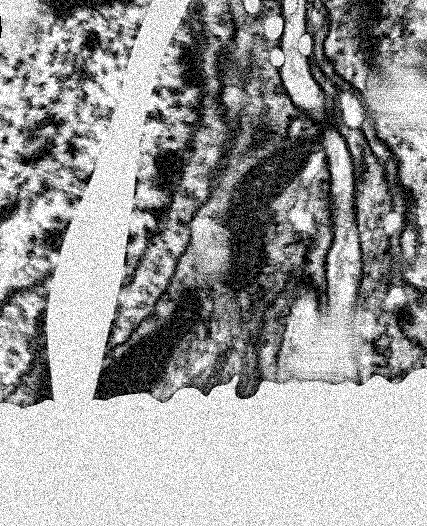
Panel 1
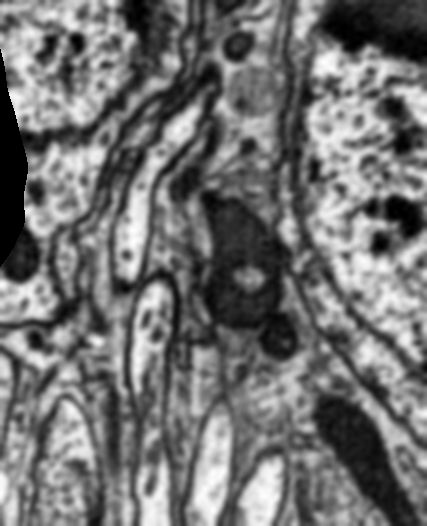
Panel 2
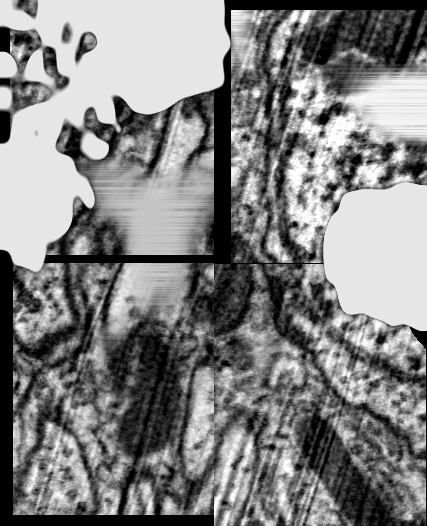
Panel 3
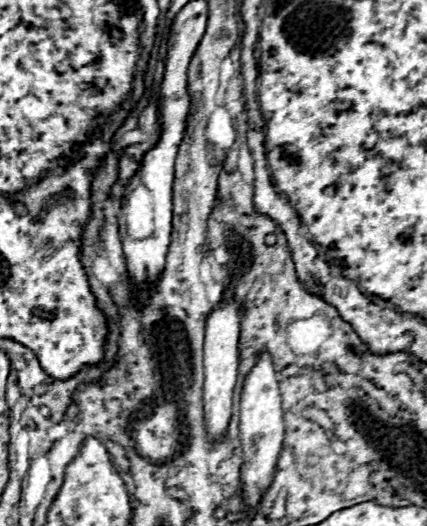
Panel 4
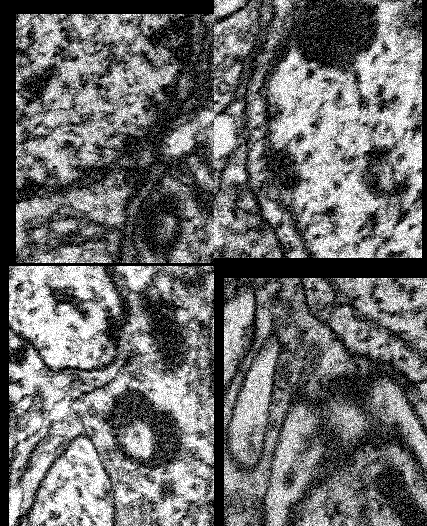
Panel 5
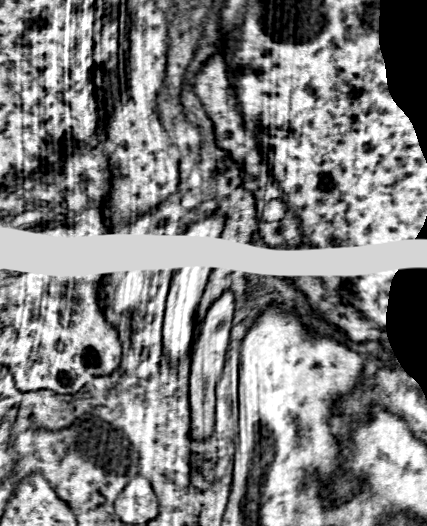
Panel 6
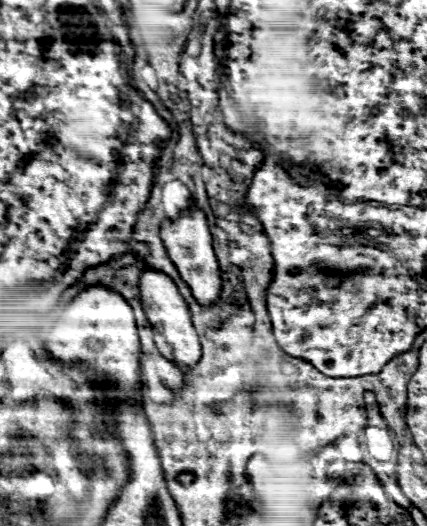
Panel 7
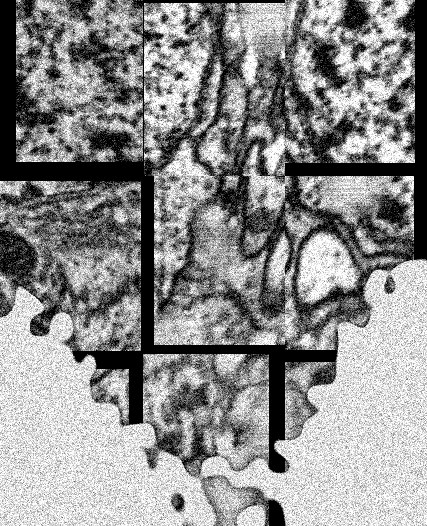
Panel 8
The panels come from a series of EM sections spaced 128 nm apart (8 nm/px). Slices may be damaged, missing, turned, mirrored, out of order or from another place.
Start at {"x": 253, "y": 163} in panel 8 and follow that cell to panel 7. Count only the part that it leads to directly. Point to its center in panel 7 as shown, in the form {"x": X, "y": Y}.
{"x": 187, "y": 243}

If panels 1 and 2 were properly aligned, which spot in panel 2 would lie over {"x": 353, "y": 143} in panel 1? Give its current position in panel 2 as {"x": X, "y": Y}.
{"x": 127, "y": 159}

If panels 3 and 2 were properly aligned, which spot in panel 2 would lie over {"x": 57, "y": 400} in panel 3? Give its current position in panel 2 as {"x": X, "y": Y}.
{"x": 87, "y": 402}

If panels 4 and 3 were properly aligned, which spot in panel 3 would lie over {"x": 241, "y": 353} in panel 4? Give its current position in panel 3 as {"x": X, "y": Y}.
{"x": 219, "y": 382}

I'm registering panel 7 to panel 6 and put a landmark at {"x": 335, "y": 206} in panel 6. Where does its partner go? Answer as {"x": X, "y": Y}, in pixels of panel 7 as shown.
{"x": 47, "y": 233}

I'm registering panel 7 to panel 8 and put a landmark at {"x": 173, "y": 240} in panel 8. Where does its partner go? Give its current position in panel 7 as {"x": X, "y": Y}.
{"x": 274, "y": 263}

